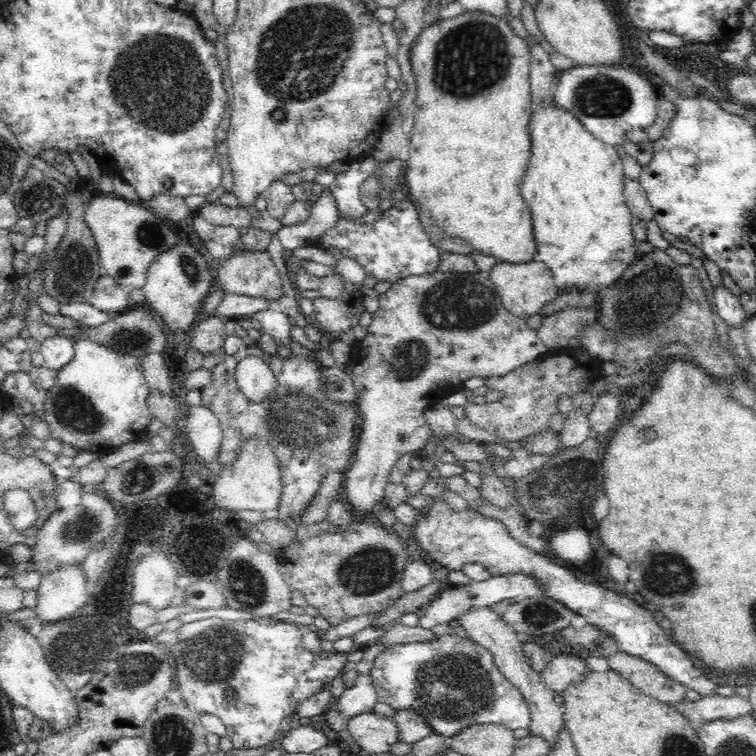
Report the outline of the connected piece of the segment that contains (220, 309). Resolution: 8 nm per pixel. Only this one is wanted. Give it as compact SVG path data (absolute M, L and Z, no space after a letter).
M225 293L222 302L215 308L215 316L239 320L273 307L278 307L277 302L266 301L264 297Z

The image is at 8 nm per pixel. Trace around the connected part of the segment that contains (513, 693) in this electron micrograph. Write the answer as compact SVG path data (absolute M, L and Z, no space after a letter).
M456 634L437 636L427 642L396 644L380 654L369 672L374 680L378 703L398 710L414 710L428 721L432 733L450 738L471 724L500 724L511 731L528 729L531 712L527 701L518 688L514 687L495 666L494 656L470 638L462 639Z

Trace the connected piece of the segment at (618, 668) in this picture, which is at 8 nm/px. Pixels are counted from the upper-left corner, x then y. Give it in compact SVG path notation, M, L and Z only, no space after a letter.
M622 652L605 658L608 660L609 670L619 673L628 683L657 702L674 706L686 700L689 689L676 680L671 680L654 664Z

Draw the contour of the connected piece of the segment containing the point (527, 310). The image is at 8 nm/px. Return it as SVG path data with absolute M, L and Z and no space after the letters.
M532 258L532 260L520 264L498 261L495 265L488 273L489 280L497 288L498 296L500 296L504 308L520 318L526 319L538 314L547 302L558 296L552 274L542 261Z

